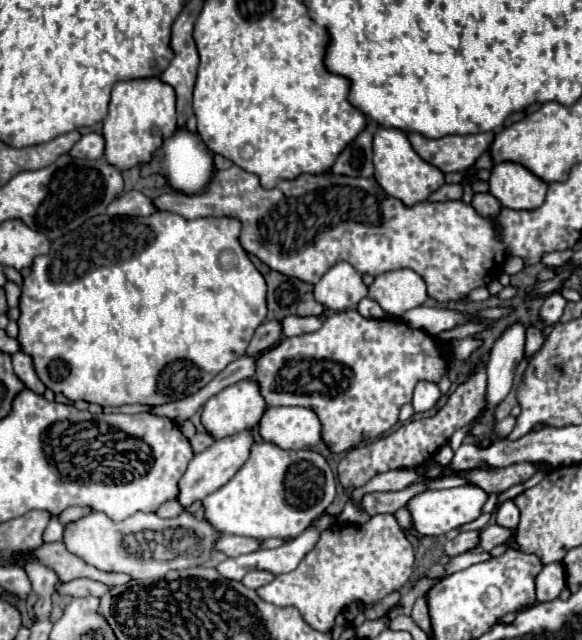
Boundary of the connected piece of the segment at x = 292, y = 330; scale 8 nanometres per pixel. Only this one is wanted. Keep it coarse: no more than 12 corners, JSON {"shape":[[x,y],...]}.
{"shape":[[323,315],[285,317],[283,335],[303,335],[321,329]]}

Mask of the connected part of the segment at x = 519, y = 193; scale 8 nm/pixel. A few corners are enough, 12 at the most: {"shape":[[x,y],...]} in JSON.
{"shape":[[503,161],[489,193],[503,207],[535,209],[547,183],[527,167]]}

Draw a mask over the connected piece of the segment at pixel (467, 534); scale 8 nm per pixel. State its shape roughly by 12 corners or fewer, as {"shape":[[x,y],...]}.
{"shape":[[479,529],[461,531],[445,543],[449,557],[461,555],[479,545]]}

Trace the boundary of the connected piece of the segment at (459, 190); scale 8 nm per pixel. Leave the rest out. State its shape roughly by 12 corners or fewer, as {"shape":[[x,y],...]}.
{"shape":[[445,183],[427,201],[461,199],[463,187]]}

